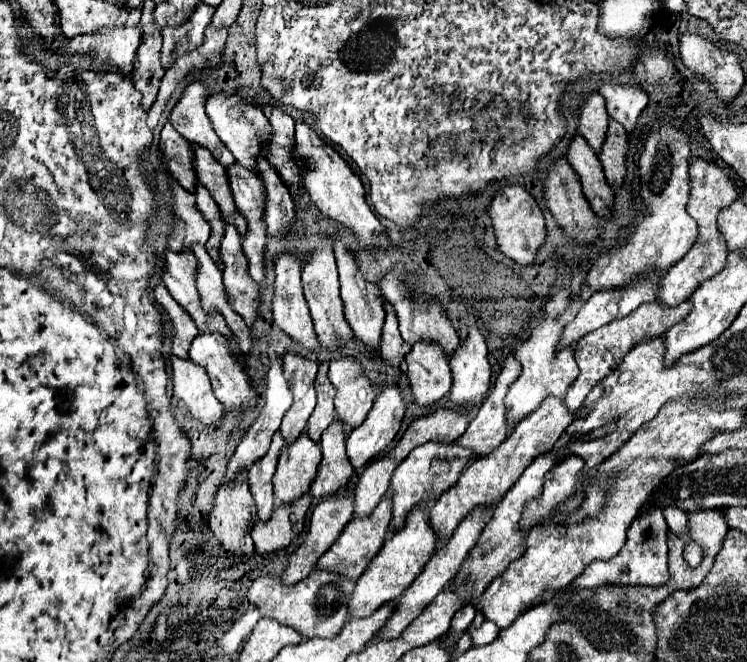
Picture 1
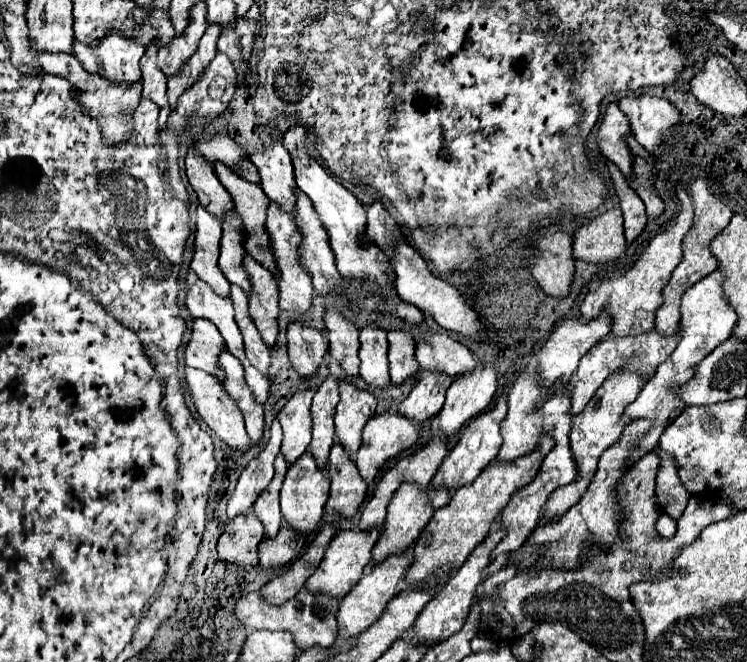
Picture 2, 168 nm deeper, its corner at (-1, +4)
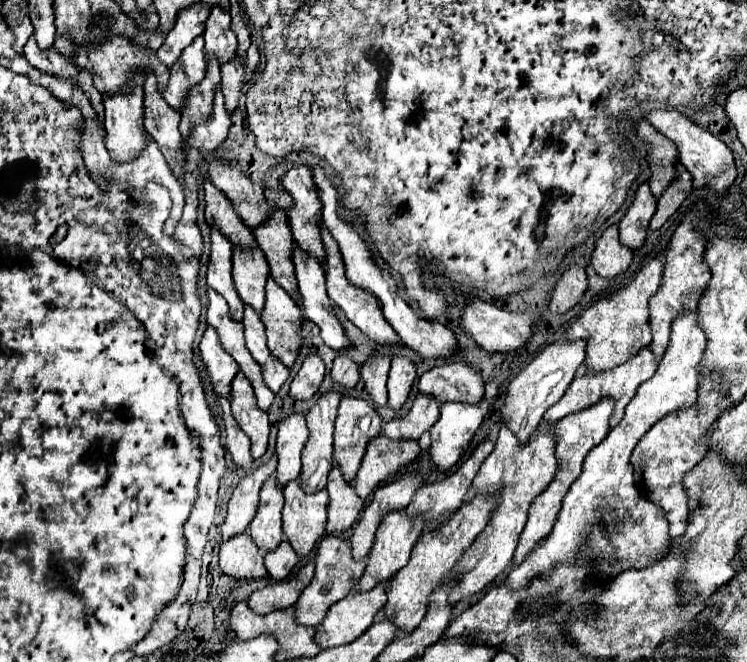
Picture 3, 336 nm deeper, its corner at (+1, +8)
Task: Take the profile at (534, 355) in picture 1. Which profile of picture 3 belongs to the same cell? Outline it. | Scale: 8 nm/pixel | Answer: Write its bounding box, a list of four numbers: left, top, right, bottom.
[449,424,557,604]

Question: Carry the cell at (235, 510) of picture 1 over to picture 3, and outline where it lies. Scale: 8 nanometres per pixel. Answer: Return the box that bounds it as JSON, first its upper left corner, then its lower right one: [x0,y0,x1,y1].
[219,532,267,578]

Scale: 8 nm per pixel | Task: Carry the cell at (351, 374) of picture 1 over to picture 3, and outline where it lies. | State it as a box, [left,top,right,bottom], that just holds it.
[333,394,379,482]

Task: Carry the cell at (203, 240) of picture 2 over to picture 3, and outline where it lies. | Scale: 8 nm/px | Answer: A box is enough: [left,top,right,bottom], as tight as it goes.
[207,226,243,320]

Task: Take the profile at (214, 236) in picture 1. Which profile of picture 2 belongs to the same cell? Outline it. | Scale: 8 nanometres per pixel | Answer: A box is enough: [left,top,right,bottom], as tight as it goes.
[219,214,251,294]

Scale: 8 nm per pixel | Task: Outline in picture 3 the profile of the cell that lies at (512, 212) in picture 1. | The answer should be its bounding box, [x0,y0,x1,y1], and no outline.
[549,264,587,314]

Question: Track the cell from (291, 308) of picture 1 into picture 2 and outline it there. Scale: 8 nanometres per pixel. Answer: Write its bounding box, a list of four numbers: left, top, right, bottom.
[287,322,327,378]

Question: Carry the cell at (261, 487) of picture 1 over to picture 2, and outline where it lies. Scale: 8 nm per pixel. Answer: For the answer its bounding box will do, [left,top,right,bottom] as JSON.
[253,456,287,538]

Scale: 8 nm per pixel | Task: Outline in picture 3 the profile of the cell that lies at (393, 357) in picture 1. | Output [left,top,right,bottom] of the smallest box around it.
[387,356,415,410]

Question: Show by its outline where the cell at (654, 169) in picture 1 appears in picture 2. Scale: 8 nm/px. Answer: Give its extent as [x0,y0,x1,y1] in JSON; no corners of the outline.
[581,188,693,336]

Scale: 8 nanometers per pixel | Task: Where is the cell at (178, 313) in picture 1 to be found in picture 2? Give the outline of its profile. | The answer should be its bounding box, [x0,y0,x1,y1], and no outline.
[185,320,225,384]

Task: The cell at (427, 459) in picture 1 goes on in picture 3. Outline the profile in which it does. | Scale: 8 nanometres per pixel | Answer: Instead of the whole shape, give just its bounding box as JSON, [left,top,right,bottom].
[359,510,425,592]

